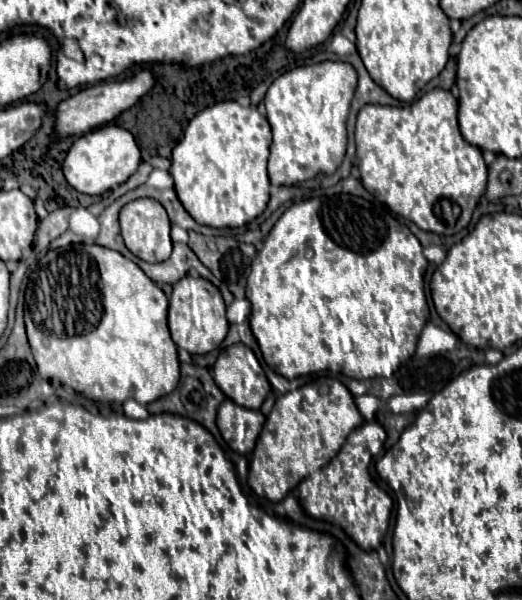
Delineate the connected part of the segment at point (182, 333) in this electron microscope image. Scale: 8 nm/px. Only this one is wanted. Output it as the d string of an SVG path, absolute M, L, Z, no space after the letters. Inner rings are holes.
M186 275L174 285L172 297L170 297L170 313L168 313L168 325L172 333L172 341L186 349L190 355L206 355L214 351L228 333L228 321L226 321L226 307L224 299L210 281L202 277L190 277Z

